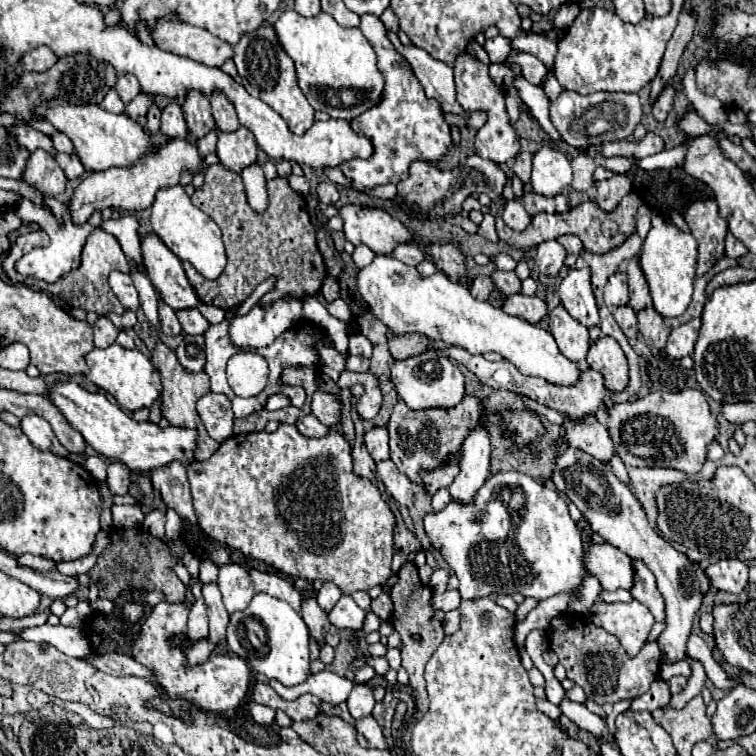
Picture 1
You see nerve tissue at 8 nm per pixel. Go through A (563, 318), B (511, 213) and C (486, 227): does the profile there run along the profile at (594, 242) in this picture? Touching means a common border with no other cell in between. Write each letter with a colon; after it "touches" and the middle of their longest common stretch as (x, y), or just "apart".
A: apart
B: touches (512, 228)
C: touches (495, 228)

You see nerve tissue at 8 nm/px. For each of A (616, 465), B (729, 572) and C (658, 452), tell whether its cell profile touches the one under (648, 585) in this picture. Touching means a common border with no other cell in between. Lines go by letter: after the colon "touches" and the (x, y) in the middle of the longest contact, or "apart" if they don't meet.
A: apart
B: apart
C: apart

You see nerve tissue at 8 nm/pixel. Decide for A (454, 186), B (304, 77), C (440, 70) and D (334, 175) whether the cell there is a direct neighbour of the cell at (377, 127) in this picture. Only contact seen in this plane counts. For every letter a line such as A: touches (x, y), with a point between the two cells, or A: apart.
A: touches (411, 165)
B: touches (379, 72)
C: touches (413, 73)
D: touches (345, 176)

